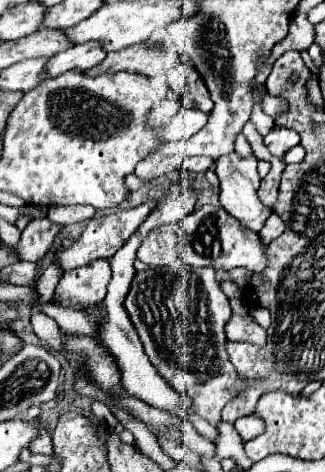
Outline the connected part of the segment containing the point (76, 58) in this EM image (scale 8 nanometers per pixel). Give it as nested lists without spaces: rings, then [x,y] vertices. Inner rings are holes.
[[[88,41],[86,45],[74,45],[58,55],[54,55],[46,67],[46,79],[50,77],[58,77],[60,73],[68,71],[68,69],[92,69],[94,65],[100,65],[106,57],[104,49],[98,49],[98,45],[94,45],[94,41]]]

